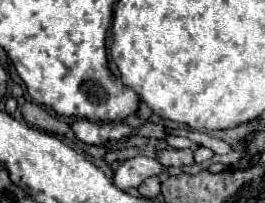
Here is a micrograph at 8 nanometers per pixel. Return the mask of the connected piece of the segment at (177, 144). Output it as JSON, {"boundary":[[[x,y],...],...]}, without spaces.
{"boundary":[[[169,135],[169,137],[163,137],[163,141],[165,141],[169,147],[173,147],[173,149],[185,149],[185,147],[197,149],[197,145],[191,143],[187,137],[175,137],[175,135]]]}

